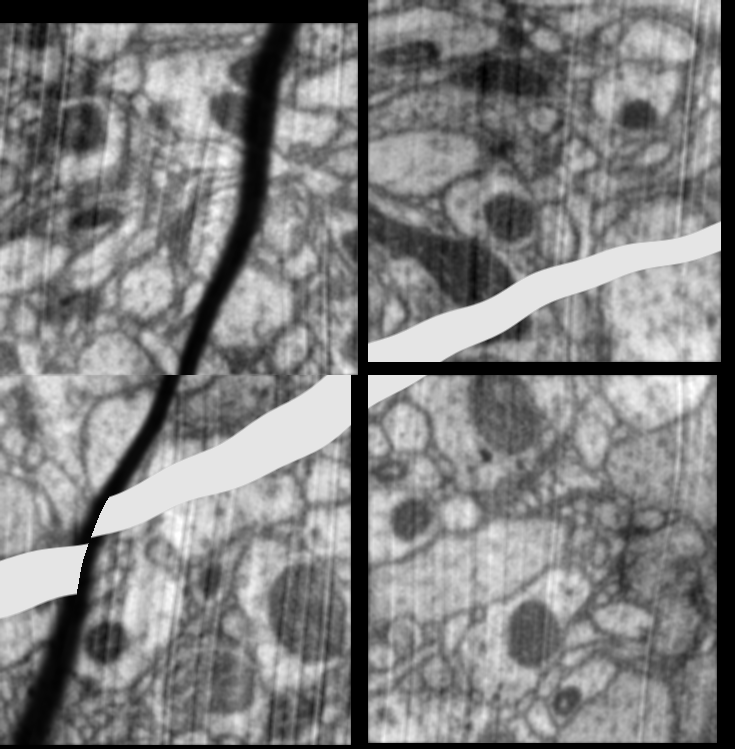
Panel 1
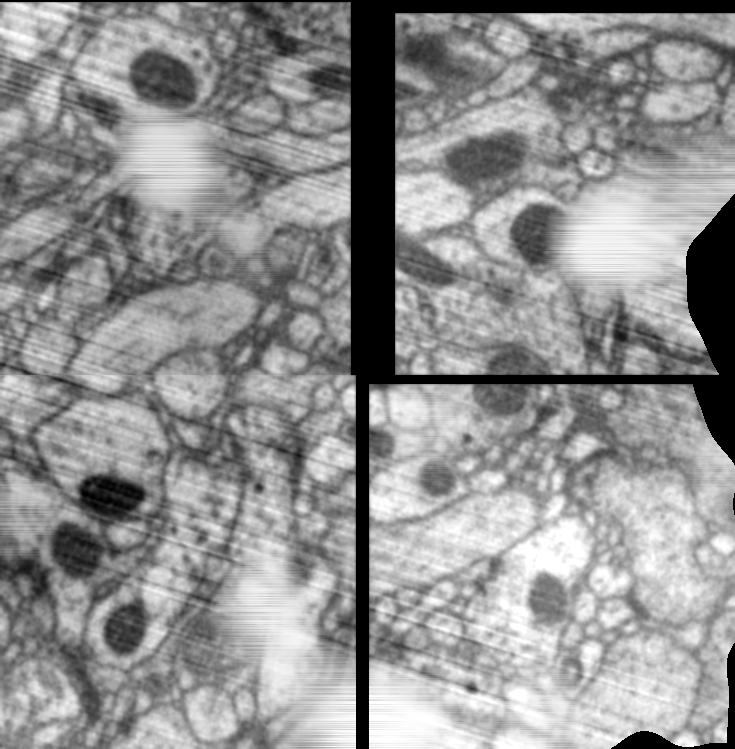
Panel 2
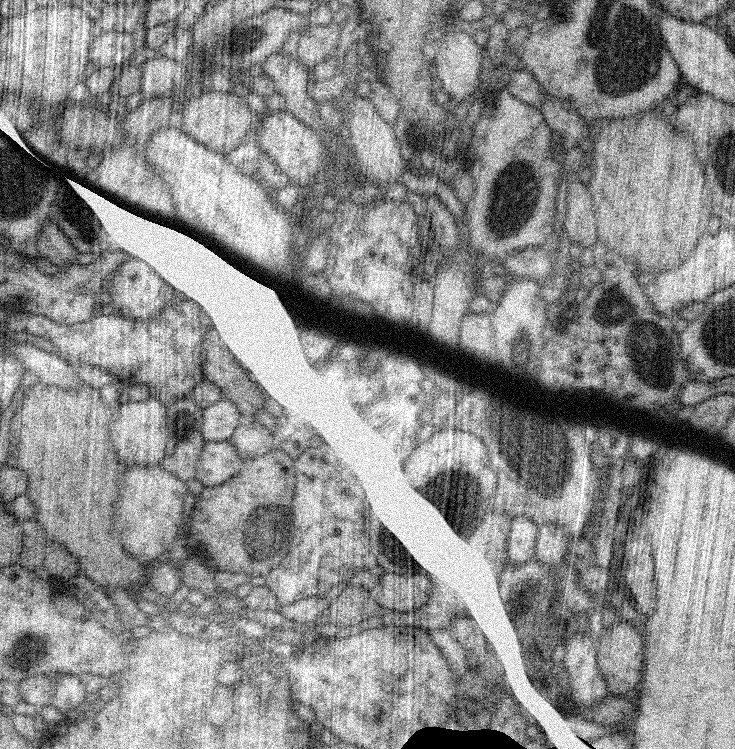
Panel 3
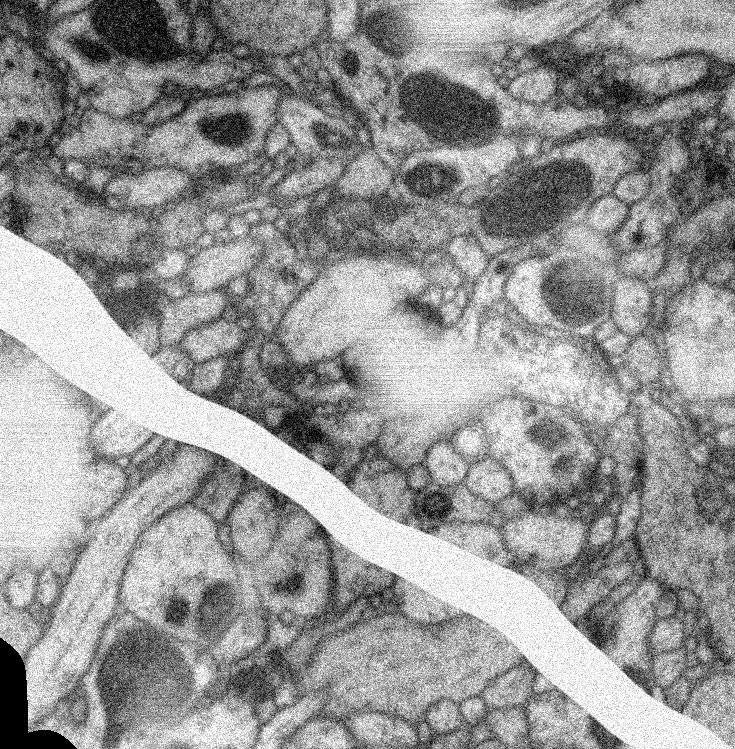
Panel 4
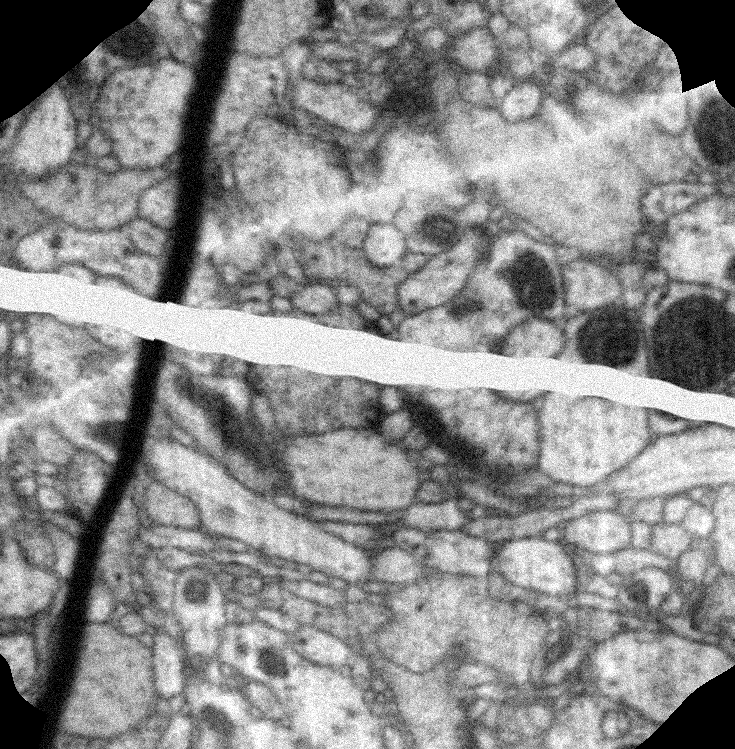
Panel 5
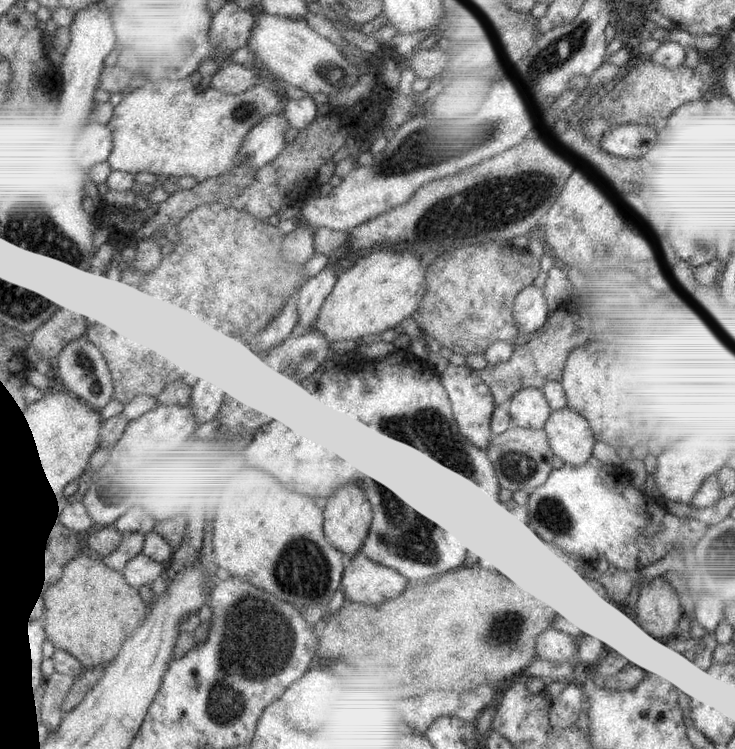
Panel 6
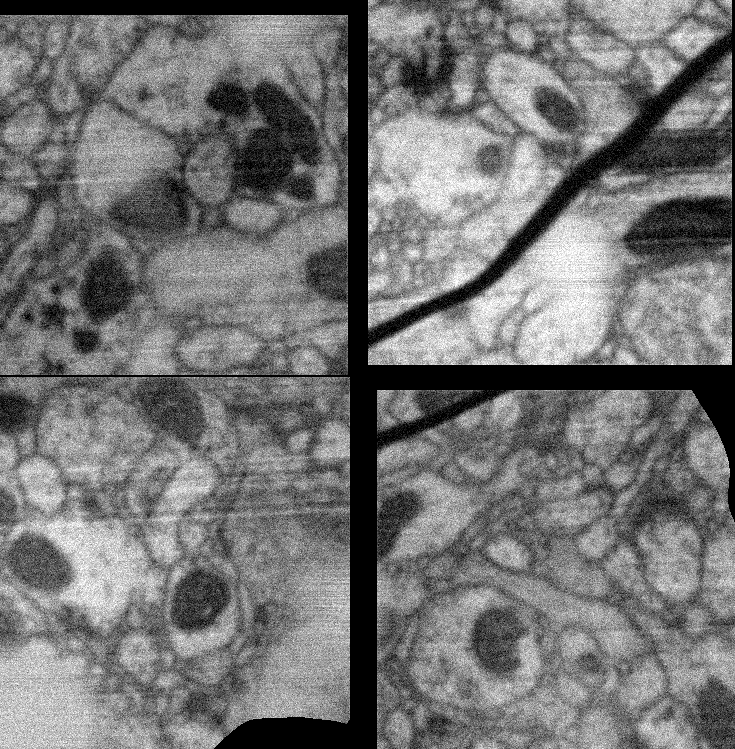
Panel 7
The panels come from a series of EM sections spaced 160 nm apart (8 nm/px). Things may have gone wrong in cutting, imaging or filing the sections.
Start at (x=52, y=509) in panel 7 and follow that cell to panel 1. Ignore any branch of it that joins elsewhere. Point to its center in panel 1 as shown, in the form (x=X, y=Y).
(x=406, y=428)

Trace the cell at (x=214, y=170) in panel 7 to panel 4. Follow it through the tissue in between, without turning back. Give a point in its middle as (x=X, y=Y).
(x=253, y=521)

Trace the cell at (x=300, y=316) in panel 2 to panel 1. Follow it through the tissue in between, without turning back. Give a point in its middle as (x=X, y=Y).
(x=289, y=349)

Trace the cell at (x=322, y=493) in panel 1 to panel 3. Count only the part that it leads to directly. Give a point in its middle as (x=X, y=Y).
(x=139, y=431)

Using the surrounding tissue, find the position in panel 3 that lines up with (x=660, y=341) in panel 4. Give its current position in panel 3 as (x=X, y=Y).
(x=372, y=629)

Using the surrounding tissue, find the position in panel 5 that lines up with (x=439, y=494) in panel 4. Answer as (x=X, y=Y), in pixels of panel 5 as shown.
(x=417, y=235)

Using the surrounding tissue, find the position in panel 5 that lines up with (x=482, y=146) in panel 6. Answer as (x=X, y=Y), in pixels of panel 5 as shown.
(x=183, y=459)

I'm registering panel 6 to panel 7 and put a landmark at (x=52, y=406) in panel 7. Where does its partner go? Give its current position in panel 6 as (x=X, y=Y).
(x=583, y=365)

